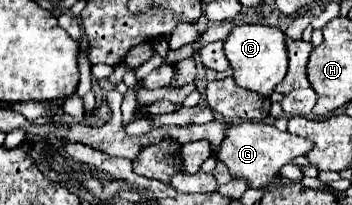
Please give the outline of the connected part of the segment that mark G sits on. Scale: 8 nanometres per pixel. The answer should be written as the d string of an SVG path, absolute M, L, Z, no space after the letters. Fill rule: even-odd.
M240 122L226 124L224 140L218 146L212 146L212 156L224 162L230 168L232 180L244 180L250 188L264 188L278 176L278 170L288 164L294 156L306 154L312 144L306 138L294 136L290 132L280 132L264 122Z

